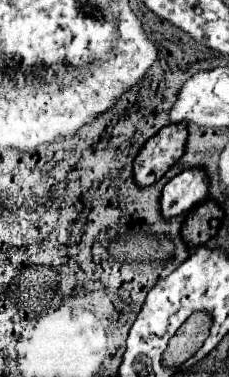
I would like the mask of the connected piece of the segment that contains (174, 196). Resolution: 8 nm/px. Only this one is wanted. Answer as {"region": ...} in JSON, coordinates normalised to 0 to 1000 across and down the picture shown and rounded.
{"region":[[[799,451],[738,477],[703,509],[703,573],[721,584],[843,557],[904,525],[904,472],[886,451]]]}

